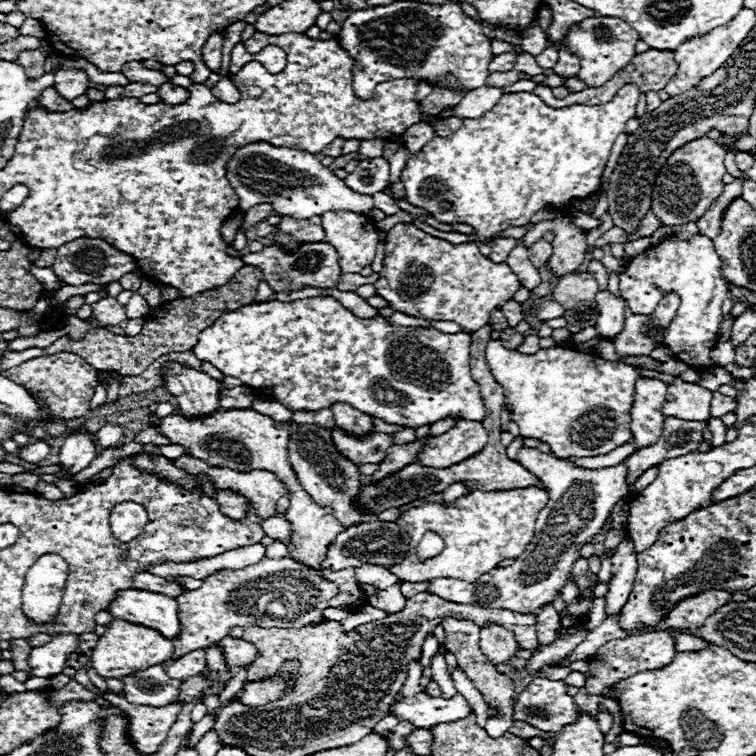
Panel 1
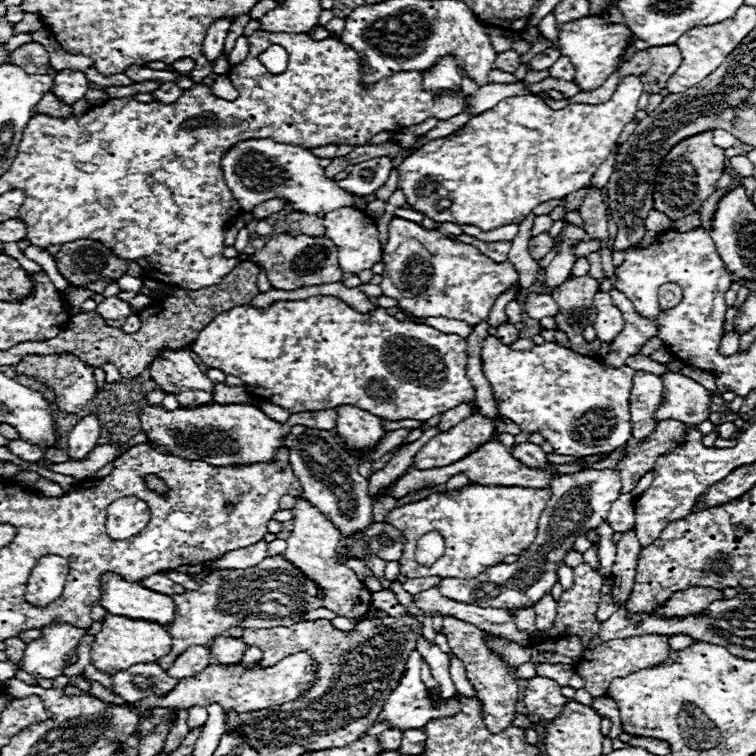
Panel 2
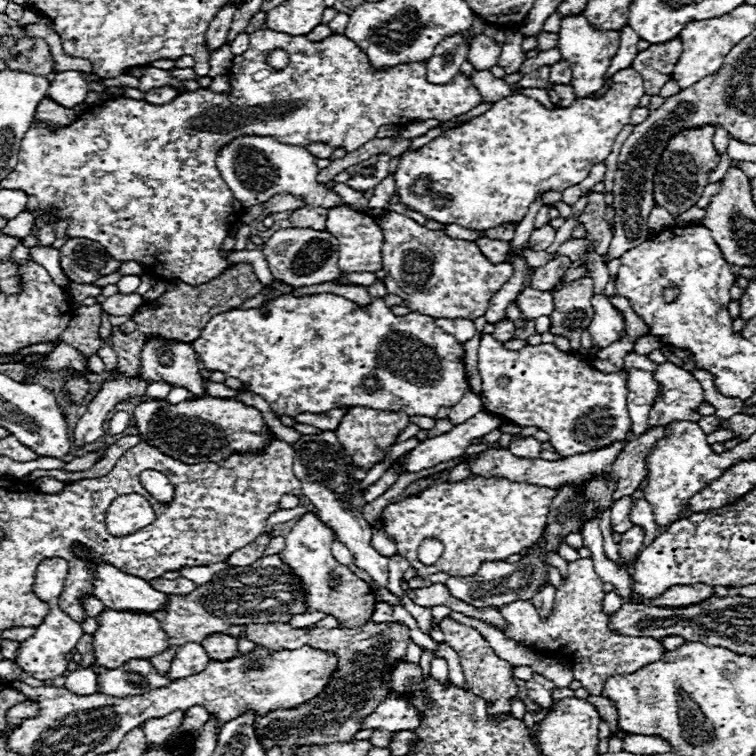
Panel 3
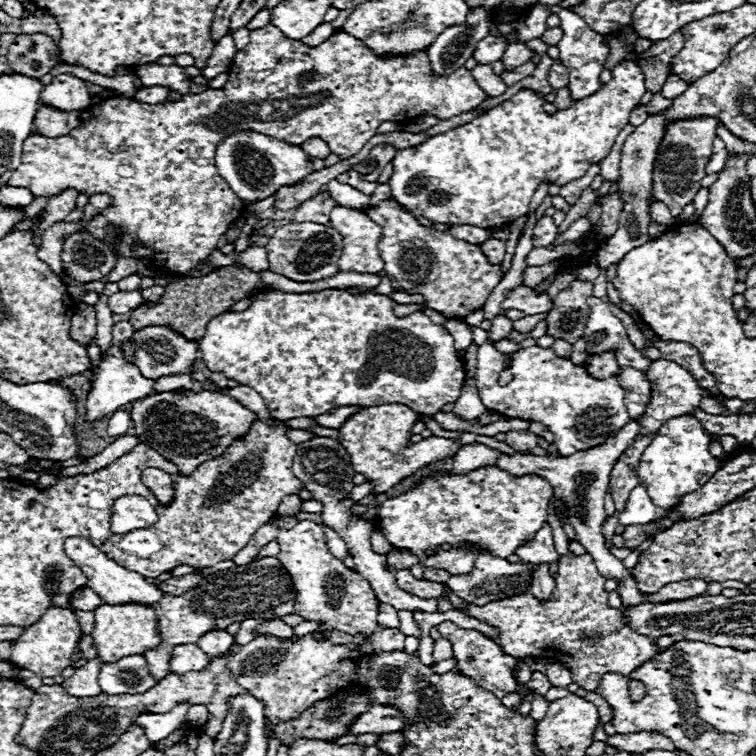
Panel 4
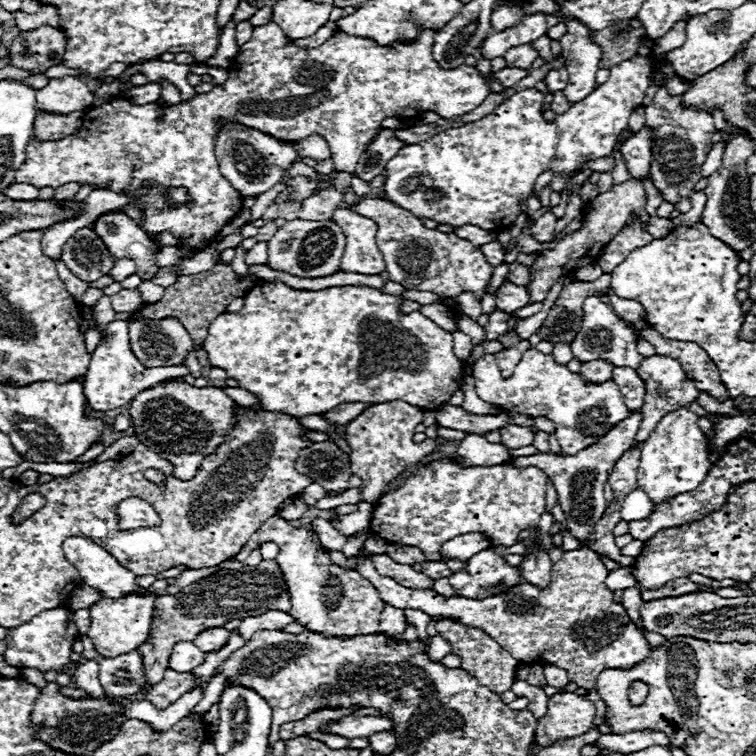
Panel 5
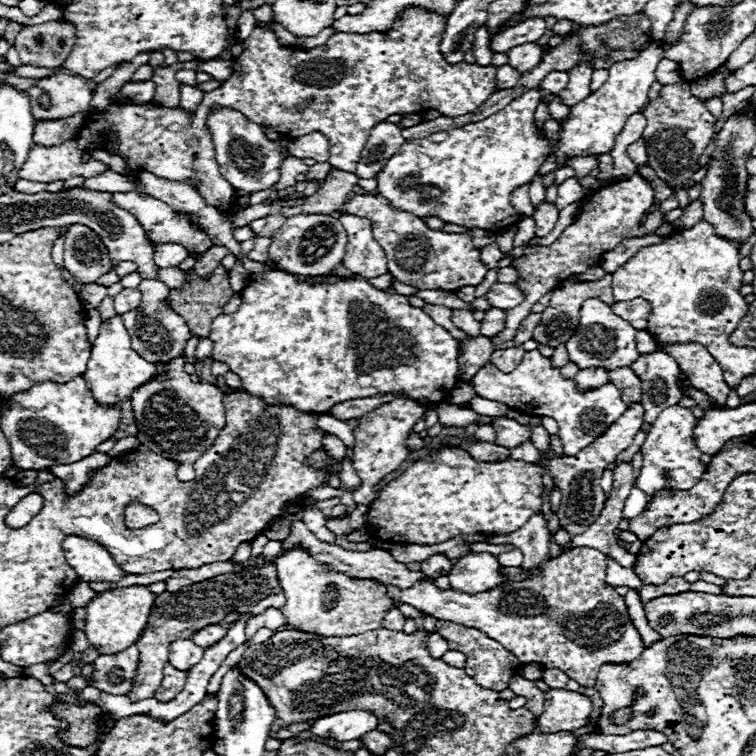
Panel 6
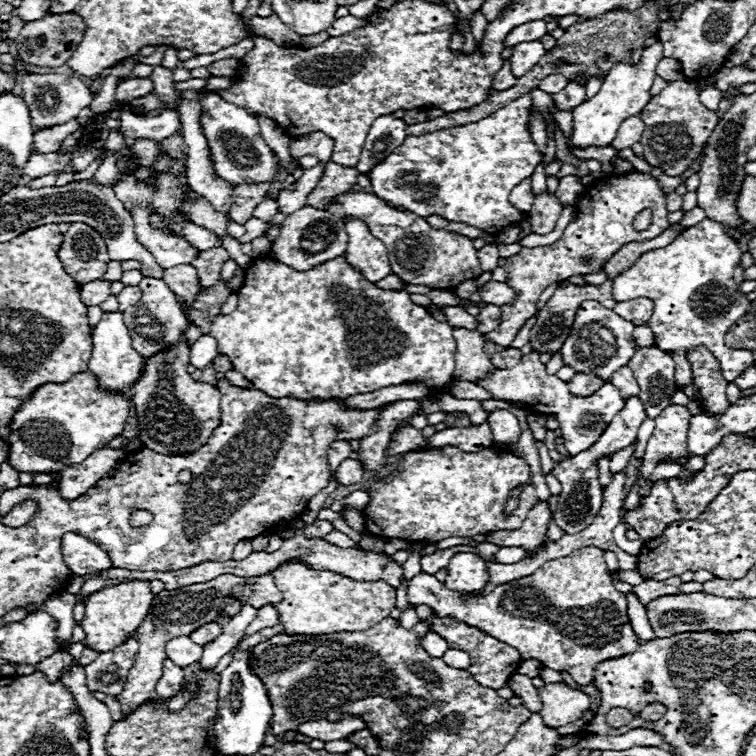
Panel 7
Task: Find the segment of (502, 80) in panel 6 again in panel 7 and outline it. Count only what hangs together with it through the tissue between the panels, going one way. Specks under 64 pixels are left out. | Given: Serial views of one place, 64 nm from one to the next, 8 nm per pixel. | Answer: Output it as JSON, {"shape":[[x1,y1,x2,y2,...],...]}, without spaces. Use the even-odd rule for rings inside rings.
{"shape":[[508,62,500,68,500,72,496,72,496,78,494,78,494,82,492,82,492,88,494,90,508,90,508,88,512,88,516,84,516,78,512,76,512,72,510,72,510,66,508,66]]}

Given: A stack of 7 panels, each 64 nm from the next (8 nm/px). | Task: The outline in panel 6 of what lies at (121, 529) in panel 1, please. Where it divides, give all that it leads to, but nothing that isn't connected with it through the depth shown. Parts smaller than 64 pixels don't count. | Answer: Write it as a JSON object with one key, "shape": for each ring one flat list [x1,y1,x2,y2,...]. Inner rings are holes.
{"shape":[[130,504,126,508,124,516,126,516,126,526,128,528,144,528,144,526,150,526,150,524,158,522,158,514,152,508,142,506,142,504]]}

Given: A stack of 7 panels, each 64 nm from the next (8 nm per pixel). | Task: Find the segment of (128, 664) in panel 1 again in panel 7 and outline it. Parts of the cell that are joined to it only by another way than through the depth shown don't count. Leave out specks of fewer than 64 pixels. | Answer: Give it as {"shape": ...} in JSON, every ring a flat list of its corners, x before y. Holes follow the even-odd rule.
{"shape":[[130,580,124,584,114,584,98,592,92,592,84,600,86,612,82,618,82,628,86,634,86,646,96,652,114,650,116,646,120,646,128,636,132,636,138,630,142,620,148,616,152,598,154,594,150,592,150,584,142,580]]}

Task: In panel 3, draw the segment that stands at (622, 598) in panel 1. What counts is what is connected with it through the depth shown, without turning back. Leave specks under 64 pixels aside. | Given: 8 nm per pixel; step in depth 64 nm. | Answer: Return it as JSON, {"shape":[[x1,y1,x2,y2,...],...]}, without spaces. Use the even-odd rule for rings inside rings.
{"shape":[[632,526,630,530,622,534,622,540,620,540,620,556,622,556,620,562,622,564,626,564,626,560,638,554,638,550,642,548,642,540,644,540,644,530,640,526]]}

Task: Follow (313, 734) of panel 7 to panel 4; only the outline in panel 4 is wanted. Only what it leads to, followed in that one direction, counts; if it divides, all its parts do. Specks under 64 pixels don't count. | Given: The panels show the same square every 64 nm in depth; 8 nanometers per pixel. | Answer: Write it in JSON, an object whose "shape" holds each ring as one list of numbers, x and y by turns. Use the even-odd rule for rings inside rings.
{"shape":[[372,706,368,714,360,714,356,722,350,726,350,734,386,734,386,732,398,732,402,730,404,722,396,708,392,706]]}

